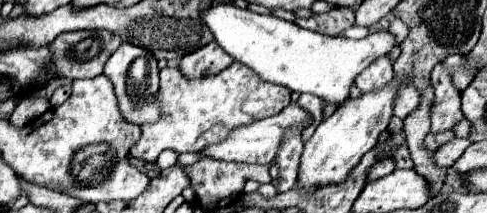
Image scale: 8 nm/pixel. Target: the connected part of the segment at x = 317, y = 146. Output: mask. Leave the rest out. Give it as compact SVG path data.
M394 77L386 89L372 91L370 95L360 95L358 99L350 99L346 107L338 107L334 115L324 119L310 141L304 145L302 157L300 157L300 167L298 167L298 181L296 187L298 191L312 191L324 185L334 185L346 181L348 173L360 163L362 155L366 155L374 143L378 143L380 133L388 127L388 121L392 117L392 101L394 101L394 87L408 85L406 81L400 81Z

